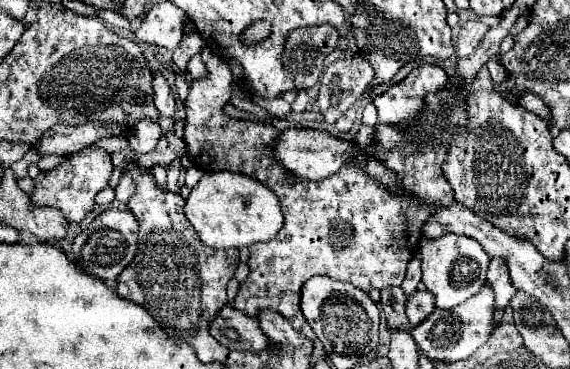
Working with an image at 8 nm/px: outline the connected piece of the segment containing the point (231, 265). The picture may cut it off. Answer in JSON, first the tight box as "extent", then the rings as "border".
{"extent":[116,163,238,345],"border":[[[130,163],[126,171],[132,175],[136,185],[136,193],[128,201],[128,209],[140,225],[138,253],[120,273],[116,293],[144,307],[166,333],[190,345],[200,345],[202,321],[212,321],[226,305],[226,283],[234,277],[238,251],[210,249],[202,245],[186,221],[184,197],[180,193],[160,189],[154,175],[134,163]]]}

